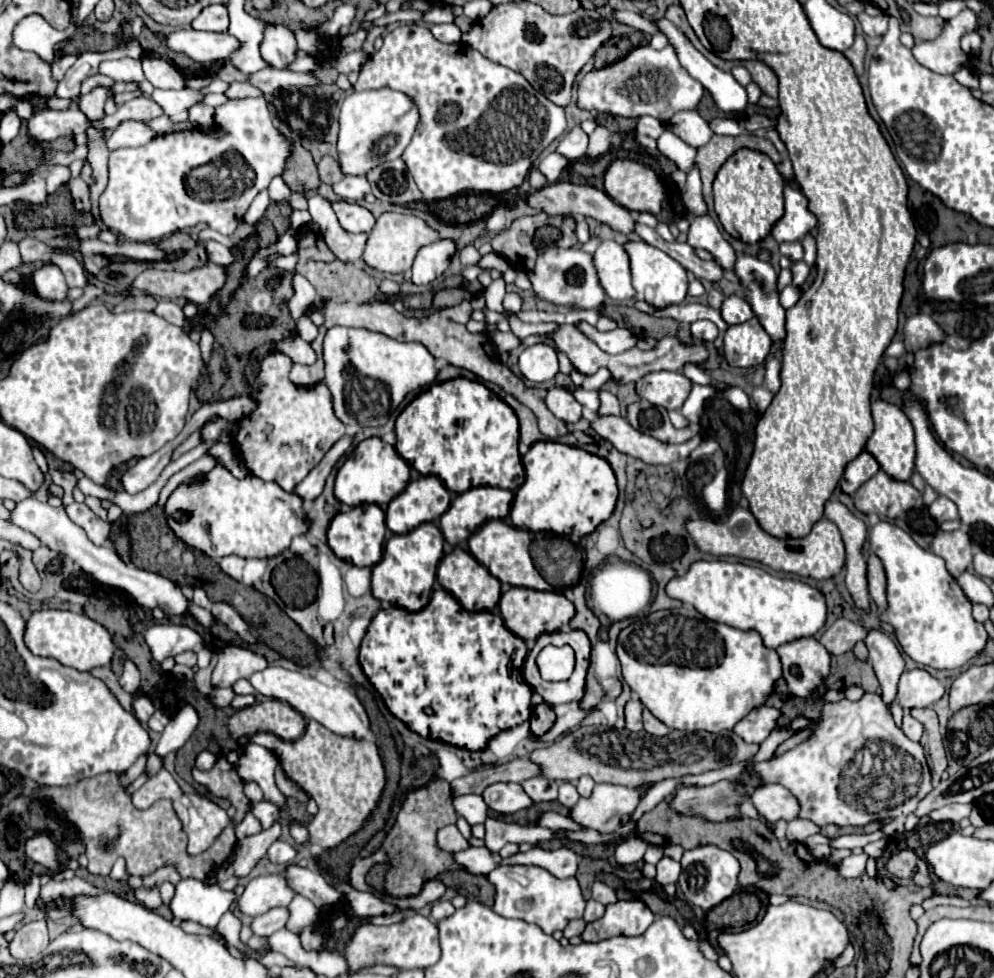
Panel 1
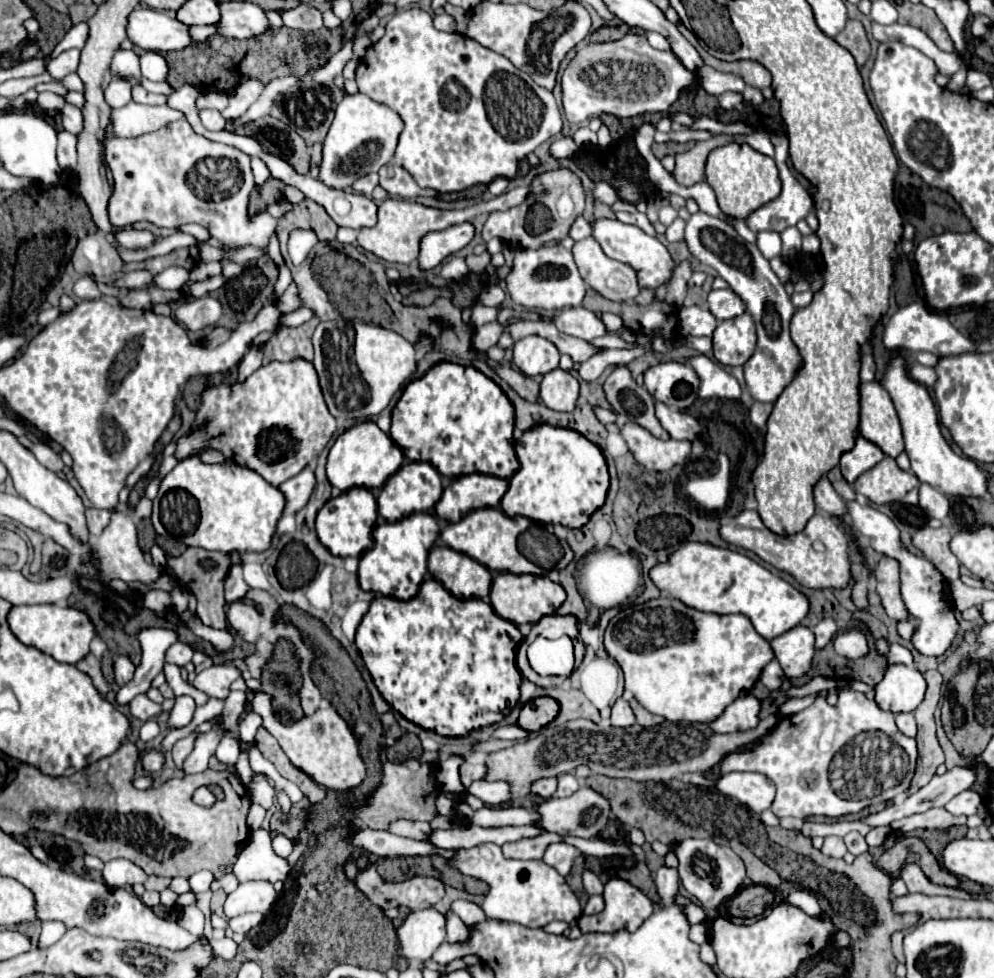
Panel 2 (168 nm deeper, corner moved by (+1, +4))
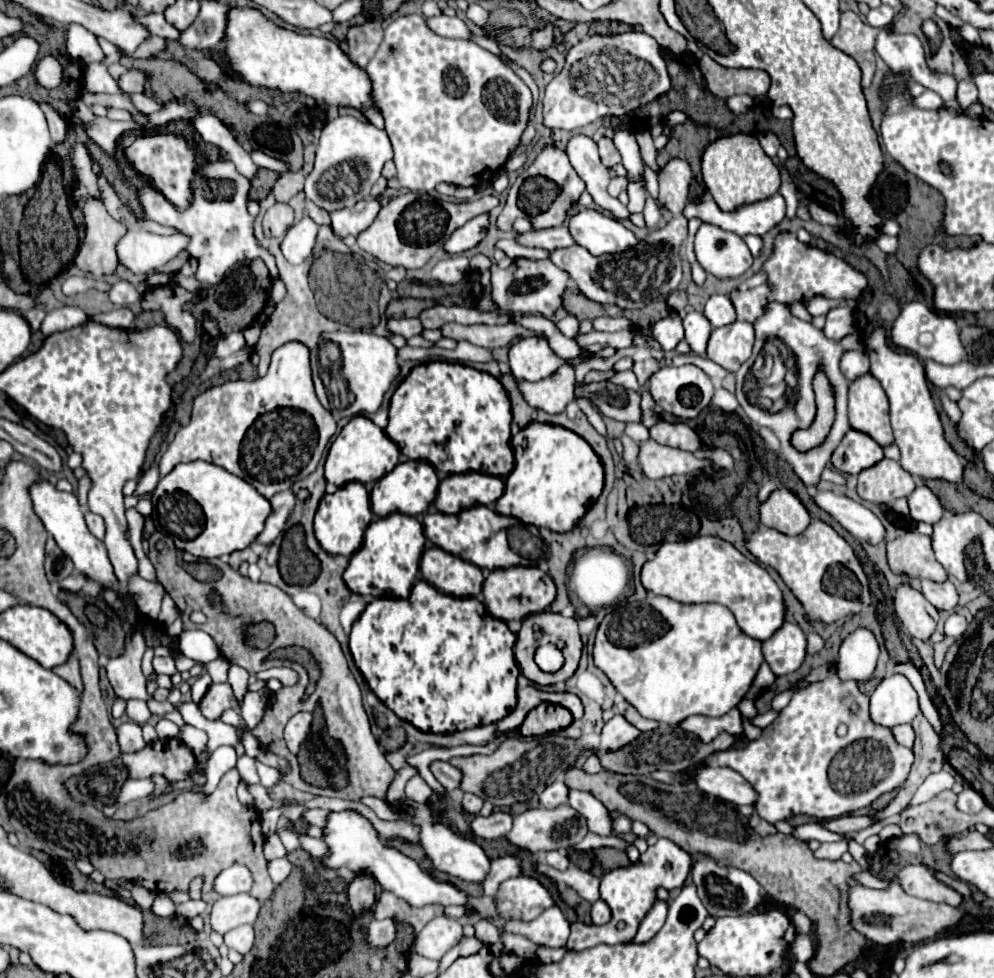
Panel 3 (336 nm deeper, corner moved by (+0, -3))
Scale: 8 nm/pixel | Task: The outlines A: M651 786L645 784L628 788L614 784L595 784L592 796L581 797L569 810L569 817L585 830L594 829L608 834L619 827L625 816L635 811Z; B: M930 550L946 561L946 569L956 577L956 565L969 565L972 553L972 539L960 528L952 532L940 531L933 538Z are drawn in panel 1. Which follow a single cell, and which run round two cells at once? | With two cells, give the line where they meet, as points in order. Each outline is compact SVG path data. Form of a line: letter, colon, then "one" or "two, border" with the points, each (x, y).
A: one
B: one

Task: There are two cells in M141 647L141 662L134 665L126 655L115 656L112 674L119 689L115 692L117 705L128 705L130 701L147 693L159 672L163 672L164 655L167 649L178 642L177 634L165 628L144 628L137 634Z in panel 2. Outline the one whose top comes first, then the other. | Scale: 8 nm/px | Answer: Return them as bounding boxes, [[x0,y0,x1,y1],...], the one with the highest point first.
[[115,628,178,705],[112,655,136,687]]

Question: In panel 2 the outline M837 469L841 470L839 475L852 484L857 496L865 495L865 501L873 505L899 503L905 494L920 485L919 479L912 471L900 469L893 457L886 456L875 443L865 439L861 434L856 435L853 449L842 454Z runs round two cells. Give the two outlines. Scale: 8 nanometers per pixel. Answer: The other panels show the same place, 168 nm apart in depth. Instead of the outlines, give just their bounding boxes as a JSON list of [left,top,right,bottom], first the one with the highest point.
[[837,434,885,484],[852,456,919,505]]

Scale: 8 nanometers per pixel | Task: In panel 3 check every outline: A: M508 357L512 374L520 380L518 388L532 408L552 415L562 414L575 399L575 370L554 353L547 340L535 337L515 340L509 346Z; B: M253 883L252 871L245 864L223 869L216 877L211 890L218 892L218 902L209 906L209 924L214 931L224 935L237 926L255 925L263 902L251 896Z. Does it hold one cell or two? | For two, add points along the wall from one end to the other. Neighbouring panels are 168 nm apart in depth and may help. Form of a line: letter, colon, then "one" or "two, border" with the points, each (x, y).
A: two, border (565, 363), (562, 363), (550, 375), (536, 381), (520, 380)
B: two, border (249, 893), (240, 892), (218, 896)

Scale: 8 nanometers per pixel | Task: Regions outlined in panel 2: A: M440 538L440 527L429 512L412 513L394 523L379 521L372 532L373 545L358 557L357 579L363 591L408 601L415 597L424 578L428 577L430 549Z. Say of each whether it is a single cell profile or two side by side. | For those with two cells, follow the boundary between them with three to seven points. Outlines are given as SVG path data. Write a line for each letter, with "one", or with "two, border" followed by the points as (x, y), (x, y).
A: one

